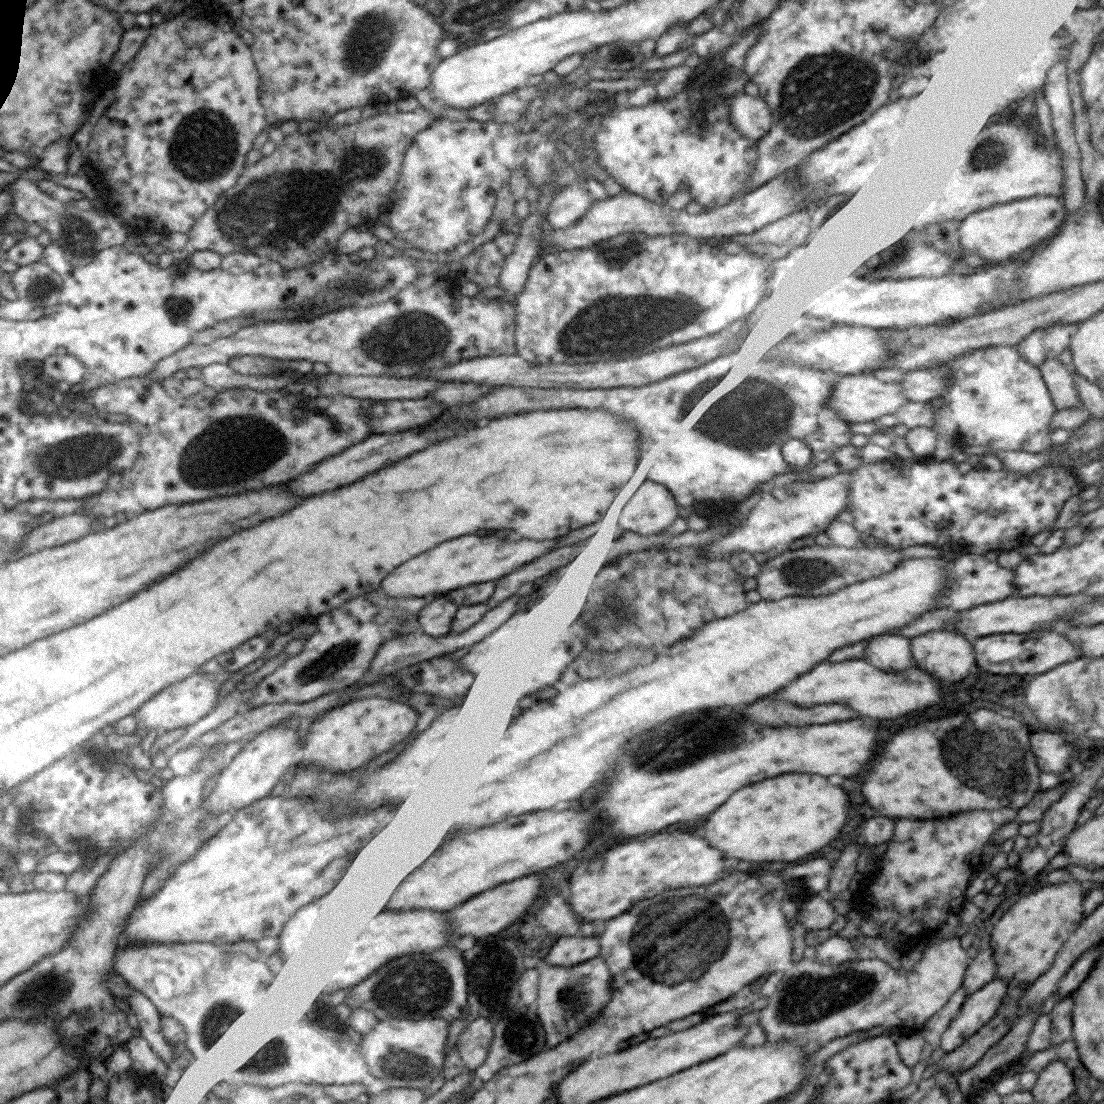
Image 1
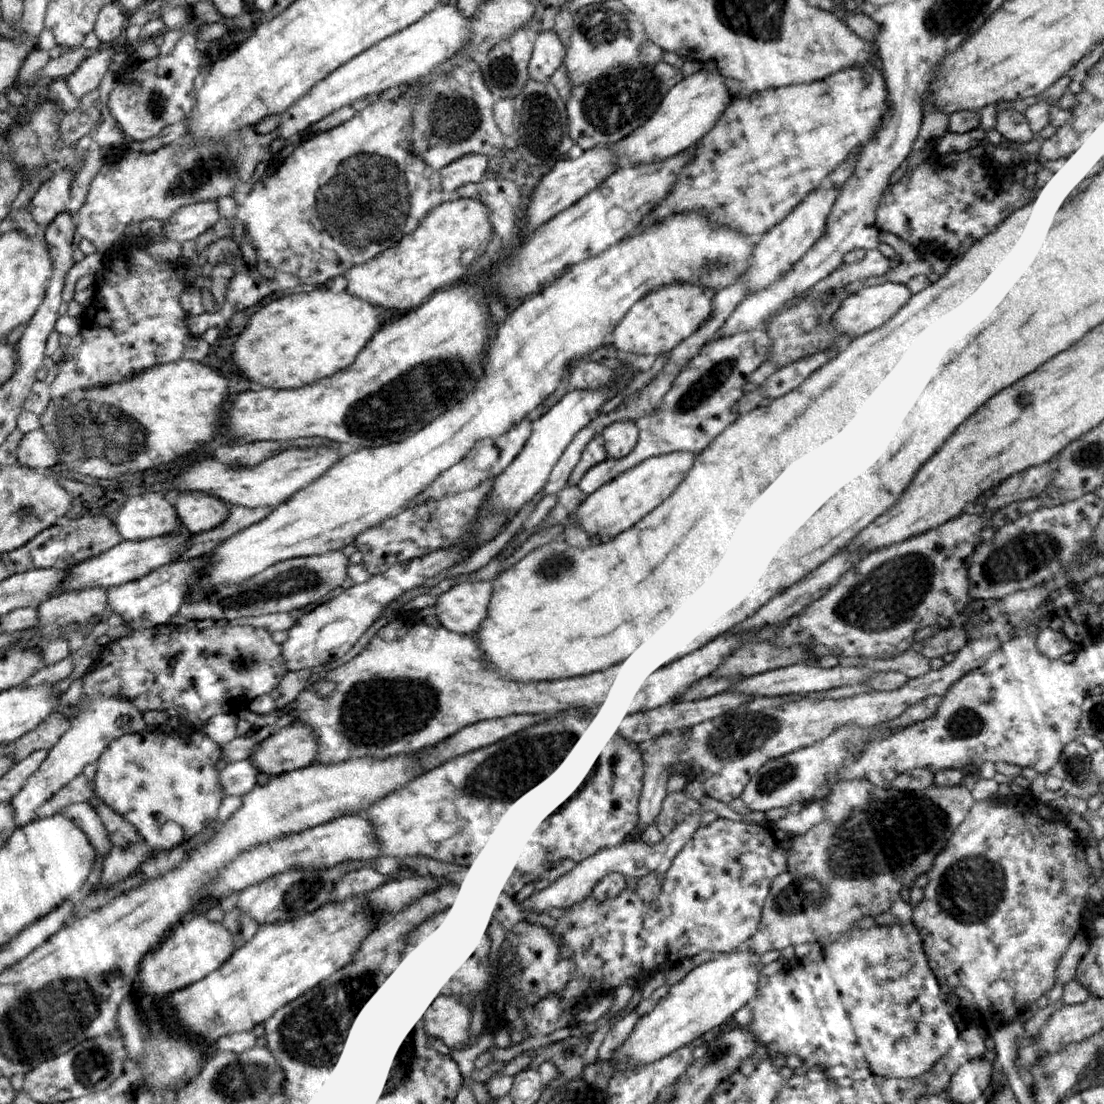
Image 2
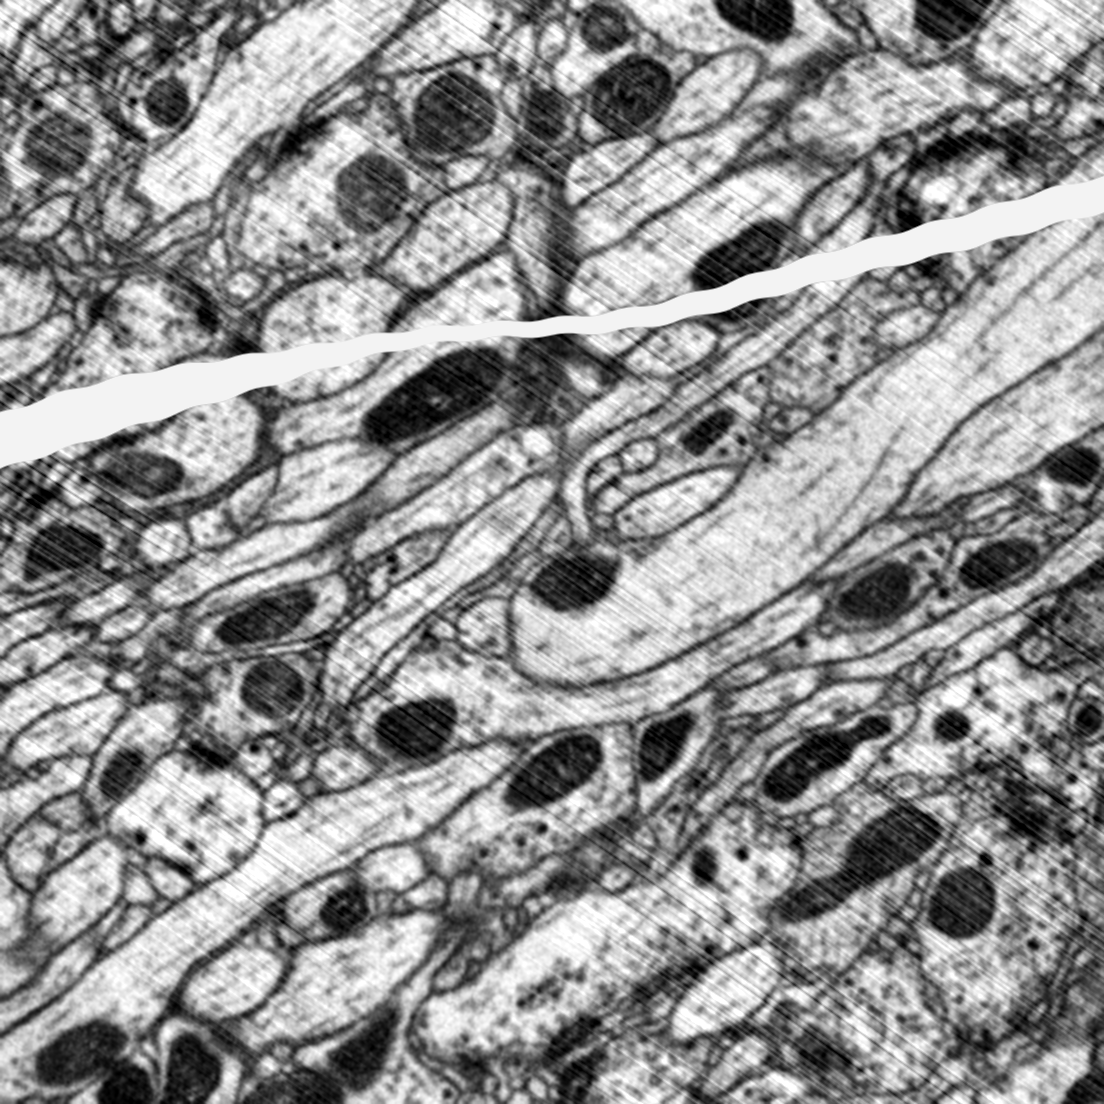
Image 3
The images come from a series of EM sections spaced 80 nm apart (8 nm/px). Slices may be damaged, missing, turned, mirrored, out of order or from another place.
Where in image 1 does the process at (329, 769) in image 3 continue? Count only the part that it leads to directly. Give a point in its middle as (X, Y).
(860, 396)

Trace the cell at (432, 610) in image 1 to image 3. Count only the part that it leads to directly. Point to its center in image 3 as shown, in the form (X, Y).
(640, 455)

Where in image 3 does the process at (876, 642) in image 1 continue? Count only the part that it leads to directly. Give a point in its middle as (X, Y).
(210, 528)

